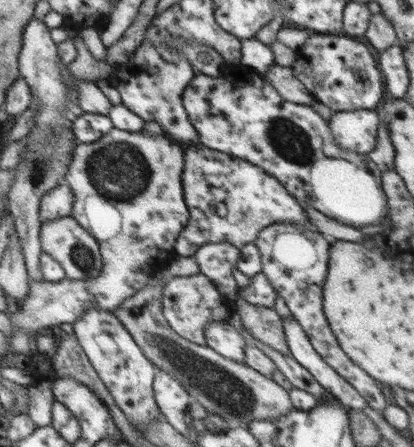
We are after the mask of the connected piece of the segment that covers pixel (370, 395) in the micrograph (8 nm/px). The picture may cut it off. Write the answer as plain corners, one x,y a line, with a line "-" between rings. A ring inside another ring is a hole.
276,222
270,224
261,230
257,238
252,242
260,252
260,259
262,262
262,274
271,282
274,290
278,293
280,298
285,300
289,313
299,322
299,326
303,328
308,336
309,343
313,349
321,356
321,359
327,363
339,376
342,376
357,392
365,398
369,407
377,410
383,417
385,414
385,407
388,405
383,397
383,393
379,389
376,380
369,376
357,364
351,362
351,358
345,354
343,349
339,347
339,342
333,331
329,327
327,318
323,309
322,289
328,273
328,264
330,259
330,239
317,232
313,228
303,226
302,224
291,224
290,222

